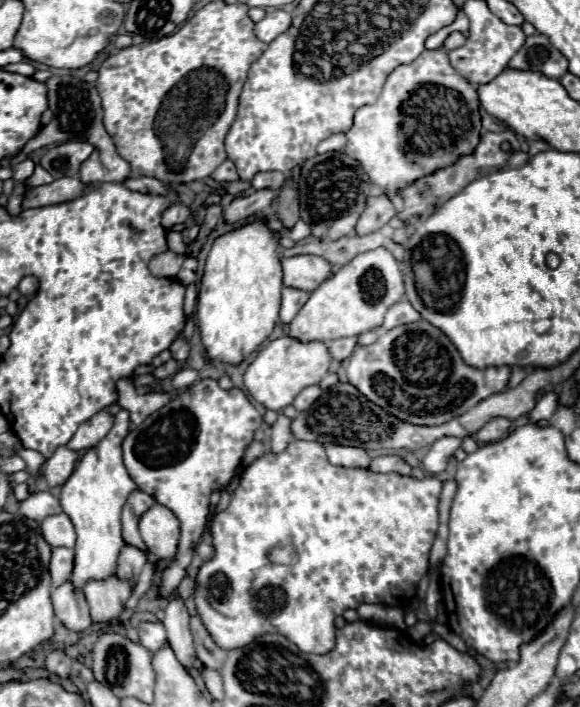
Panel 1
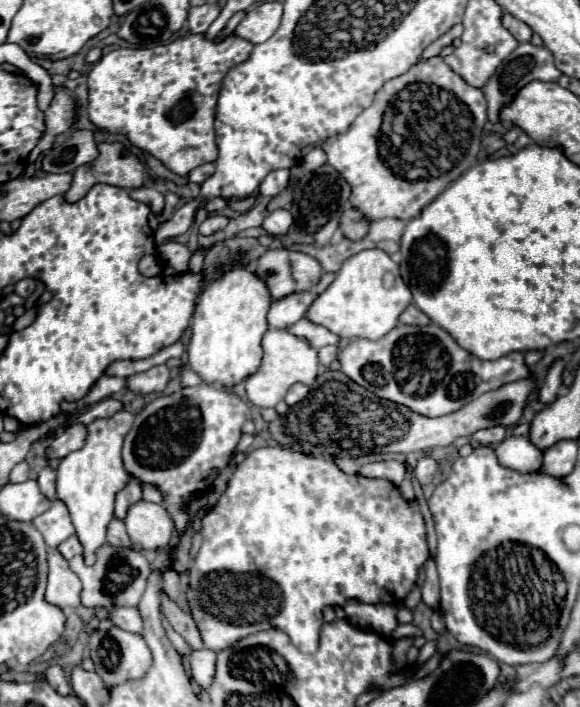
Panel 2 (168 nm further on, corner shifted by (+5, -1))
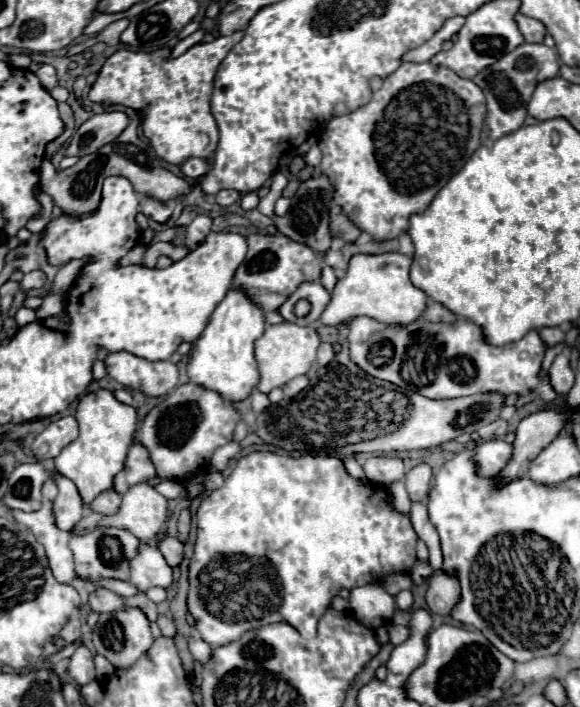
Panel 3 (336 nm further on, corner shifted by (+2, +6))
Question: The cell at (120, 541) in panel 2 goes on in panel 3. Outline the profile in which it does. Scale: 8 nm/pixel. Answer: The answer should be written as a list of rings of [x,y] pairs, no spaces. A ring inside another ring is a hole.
[[[108,489],[108,491],[102,491],[88,507],[92,511],[98,511],[98,513],[104,513],[104,515],[112,515],[118,511],[122,503],[122,495],[118,495],[114,489]]]

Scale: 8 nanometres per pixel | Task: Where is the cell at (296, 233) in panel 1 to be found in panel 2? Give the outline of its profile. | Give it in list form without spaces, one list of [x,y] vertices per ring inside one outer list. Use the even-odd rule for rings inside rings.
[[[275,210],[271,212],[265,222],[263,222],[263,228],[271,234],[271,236],[285,236],[289,232],[293,224],[293,216],[287,212],[287,210]]]

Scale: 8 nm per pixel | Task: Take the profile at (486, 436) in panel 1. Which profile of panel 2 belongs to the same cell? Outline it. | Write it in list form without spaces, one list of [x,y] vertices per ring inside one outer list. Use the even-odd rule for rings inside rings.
[[[491,426],[491,428],[485,428],[485,430],[477,430],[473,434],[473,440],[483,444],[483,446],[495,446],[505,438],[505,434],[507,434],[507,430],[503,426]]]

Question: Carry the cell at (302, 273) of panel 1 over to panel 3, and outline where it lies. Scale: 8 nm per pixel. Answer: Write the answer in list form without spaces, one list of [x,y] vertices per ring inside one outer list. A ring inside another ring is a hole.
[[[252,233],[246,237],[248,253],[244,263],[236,269],[232,287],[240,289],[254,305],[262,307],[264,311],[278,311],[280,305],[296,291],[296,287],[304,281],[320,281],[320,263],[316,253],[286,235],[262,235]]]

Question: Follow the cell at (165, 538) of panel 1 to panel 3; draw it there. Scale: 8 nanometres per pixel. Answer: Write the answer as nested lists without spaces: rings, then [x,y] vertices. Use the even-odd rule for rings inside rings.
[[[138,483],[138,485],[130,487],[122,495],[122,505],[114,515],[102,515],[102,513],[94,513],[94,511],[86,509],[82,521],[74,527],[74,531],[76,533],[84,533],[84,529],[92,529],[94,525],[102,525],[102,527],[126,529],[132,535],[136,535],[140,541],[150,541],[150,539],[156,539],[156,535],[160,533],[160,527],[162,527],[162,523],[166,519],[168,519],[168,501],[166,501],[166,497],[162,497],[152,485]]]

